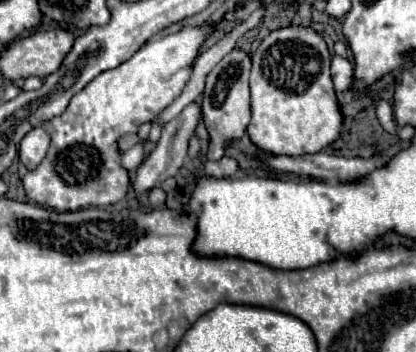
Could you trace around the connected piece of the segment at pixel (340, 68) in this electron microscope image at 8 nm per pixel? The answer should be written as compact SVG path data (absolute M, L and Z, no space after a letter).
M334 56L332 58L332 80L334 80L334 88L338 92L350 88L352 72L354 72L354 66L346 56Z

